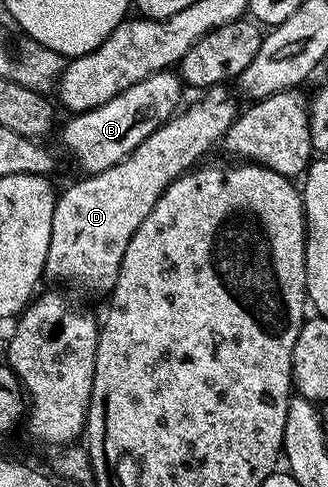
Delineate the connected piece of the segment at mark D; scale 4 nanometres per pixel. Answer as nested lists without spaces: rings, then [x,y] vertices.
[[[224,85],[210,86],[200,97],[201,99],[194,106],[186,105],[168,122],[164,122],[155,132],[151,132],[151,136],[147,136],[147,140],[143,140],[143,144],[139,144],[139,148],[135,148],[135,152],[131,152],[122,162],[98,174],[82,177],[82,182],[67,187],[62,194],[60,191],[55,212],[51,216],[51,244],[47,248],[45,261],[44,277],[53,281],[50,283],[74,282],[77,286],[86,286],[97,294],[103,293],[102,295],[115,288],[123,252],[127,252],[127,244],[131,244],[131,236],[135,236],[139,224],[147,220],[159,196],[163,196],[165,189],[175,179],[194,169],[204,159],[201,157],[216,142],[218,145],[224,139],[227,128],[231,128],[231,124],[237,119],[239,105],[237,106],[232,92]]]

